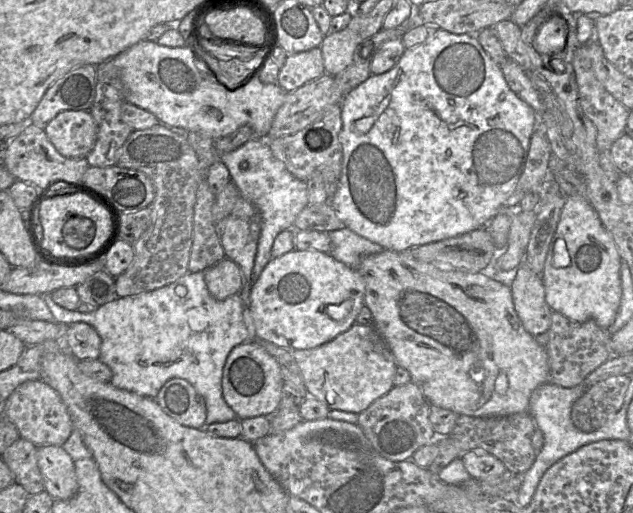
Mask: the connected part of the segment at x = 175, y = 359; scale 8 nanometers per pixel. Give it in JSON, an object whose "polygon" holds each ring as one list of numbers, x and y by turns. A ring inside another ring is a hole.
{"polygon":[[188,272,177,281,162,288,132,296,118,297,91,313,67,310,54,303,50,295,45,296,45,301,56,322,67,326,85,322,97,331,101,338,99,360,111,369,110,384,114,387,156,399,159,391,168,380,173,378,185,379,205,400,207,426,213,423,225,423,237,418,235,412,223,398,222,377,223,368,231,350,250,341,243,319,242,299,239,294,223,301,214,299,205,283,204,272],[178,285,186,287,187,294,184,297,177,295,176,288]]}

